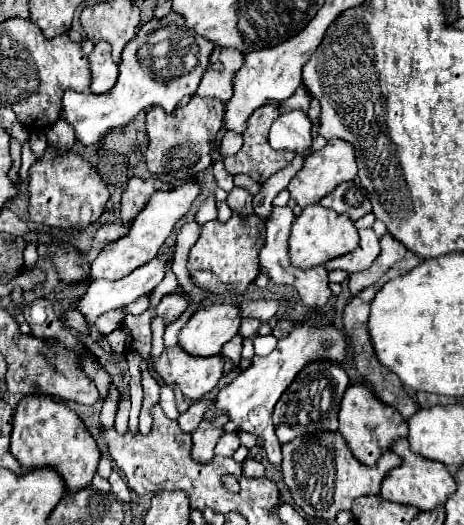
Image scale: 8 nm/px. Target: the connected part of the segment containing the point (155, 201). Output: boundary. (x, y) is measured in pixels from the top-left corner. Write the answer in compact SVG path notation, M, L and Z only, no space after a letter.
M188 179L184 185L172 189L172 191L158 191L150 197L148 205L136 215L136 219L132 221L132 227L128 231L128 235L108 243L104 247L104 251L96 257L96 261L90 265L90 275L92 279L108 279L108 281L118 281L126 275L130 275L134 269L146 265L148 261L152 261L158 251L164 247L166 239L170 237L170 233L174 231L174 225L190 211L194 199L200 195L200 183L196 179Z

